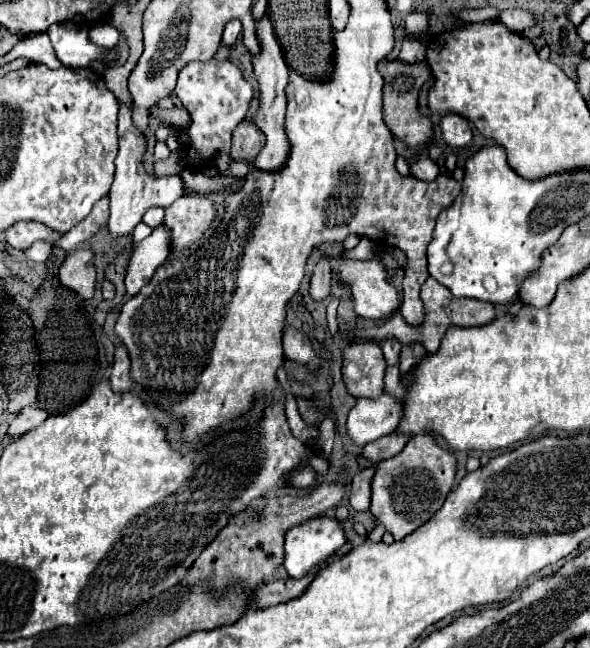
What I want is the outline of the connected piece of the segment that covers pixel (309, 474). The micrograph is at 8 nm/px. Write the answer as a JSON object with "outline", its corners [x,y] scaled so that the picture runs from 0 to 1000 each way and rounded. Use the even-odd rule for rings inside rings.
{"outline":[[[512,722],[512,725],[495,731],[492,747],[502,750],[502,753],[522,753],[522,750],[532,747],[532,735],[536,735],[536,728],[529,722]]]}

